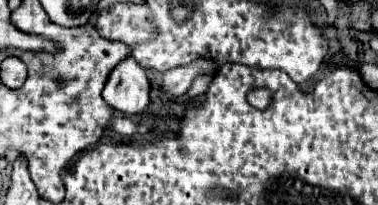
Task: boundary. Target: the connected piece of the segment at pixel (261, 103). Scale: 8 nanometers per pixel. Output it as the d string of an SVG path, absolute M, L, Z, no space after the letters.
M252 89L250 95L248 95L248 103L256 109L266 109L270 103L272 103L272 95L268 89Z

